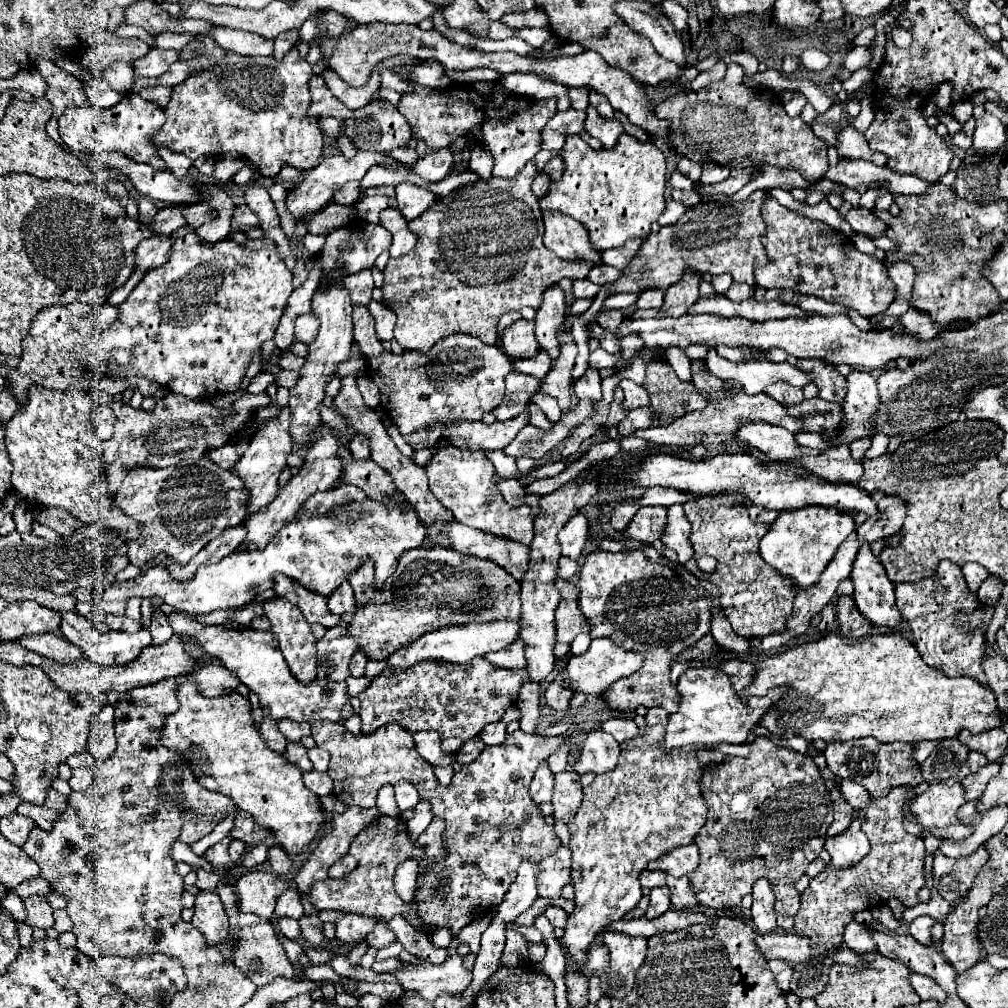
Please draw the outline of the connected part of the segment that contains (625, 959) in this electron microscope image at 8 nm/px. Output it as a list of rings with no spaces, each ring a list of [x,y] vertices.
[[[605,932],[603,942],[609,948],[611,964],[601,974],[601,992],[611,1000],[623,1000],[635,986],[635,972],[645,960],[647,940]]]

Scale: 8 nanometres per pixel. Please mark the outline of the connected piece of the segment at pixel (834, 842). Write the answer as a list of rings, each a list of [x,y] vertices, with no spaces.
[[[861,816],[851,822],[849,830],[827,838],[825,850],[831,854],[829,864],[833,868],[851,868],[861,862],[861,858],[869,852],[869,840],[861,832]]]

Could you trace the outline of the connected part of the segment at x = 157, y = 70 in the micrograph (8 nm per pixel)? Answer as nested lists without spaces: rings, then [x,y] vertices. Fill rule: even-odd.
[[[151,48],[143,58],[137,58],[131,66],[135,76],[153,80],[153,78],[159,78],[169,68],[169,64],[173,64],[173,58],[177,58],[177,50]]]

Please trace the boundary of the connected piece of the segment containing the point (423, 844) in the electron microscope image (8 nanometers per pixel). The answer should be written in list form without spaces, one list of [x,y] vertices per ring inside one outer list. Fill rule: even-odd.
[[[433,818],[427,830],[413,840],[407,824],[393,824],[393,826],[381,826],[381,822],[373,822],[365,826],[351,842],[349,854],[357,858],[357,868],[341,878],[341,880],[323,880],[317,884],[317,890],[311,890],[309,900],[313,902],[315,908],[319,910],[341,910],[341,912],[353,912],[353,914],[363,914],[363,916],[373,916],[381,920],[391,920],[391,916],[401,914],[411,926],[415,926],[419,932],[429,934],[429,926],[421,922],[417,914],[417,902],[405,902],[397,896],[395,886],[393,886],[393,874],[397,866],[403,860],[415,860],[419,866],[429,868],[433,864],[439,864],[447,856],[447,842],[443,838],[445,832],[445,822],[441,818]]]

